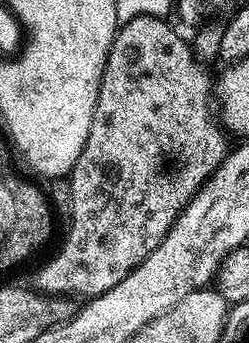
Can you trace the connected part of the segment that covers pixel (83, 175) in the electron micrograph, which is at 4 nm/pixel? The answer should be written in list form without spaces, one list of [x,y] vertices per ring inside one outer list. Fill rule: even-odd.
[[[137,16],[133,20],[122,23],[115,31],[115,39],[109,48],[105,72],[101,76],[101,88],[97,96],[97,108],[93,112],[93,124],[89,128],[89,140],[85,140],[85,148],[81,156],[77,156],[77,164],[71,169],[69,175],[71,227],[67,230],[67,239],[64,240],[63,247],[35,274],[34,285],[48,296],[67,296],[71,291],[75,294],[87,294],[83,296],[104,294],[109,292],[109,288],[125,280],[125,276],[129,276],[129,272],[133,272],[133,268],[137,268],[137,264],[141,264],[141,260],[145,260],[149,252],[153,252],[153,248],[161,244],[161,240],[170,232],[171,225],[179,217],[183,207],[195,197],[199,187],[206,182],[207,175],[216,170],[229,153],[229,145],[227,146],[226,142],[228,139],[213,117],[213,78],[203,71],[204,65],[195,59],[188,39],[183,39],[169,23],[170,21],[153,16]]]

